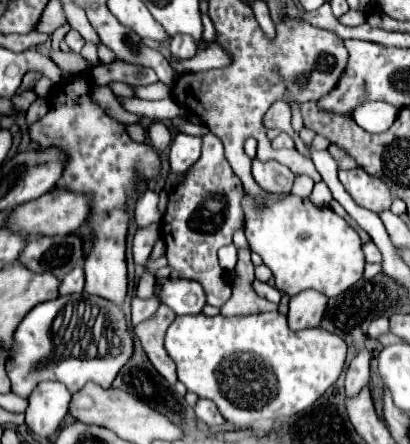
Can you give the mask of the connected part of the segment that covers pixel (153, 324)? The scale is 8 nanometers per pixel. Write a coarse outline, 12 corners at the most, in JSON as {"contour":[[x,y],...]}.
{"contour":[[160,301],[158,311],[134,327],[148,359],[170,385],[176,363],[164,335],[176,313]]}

